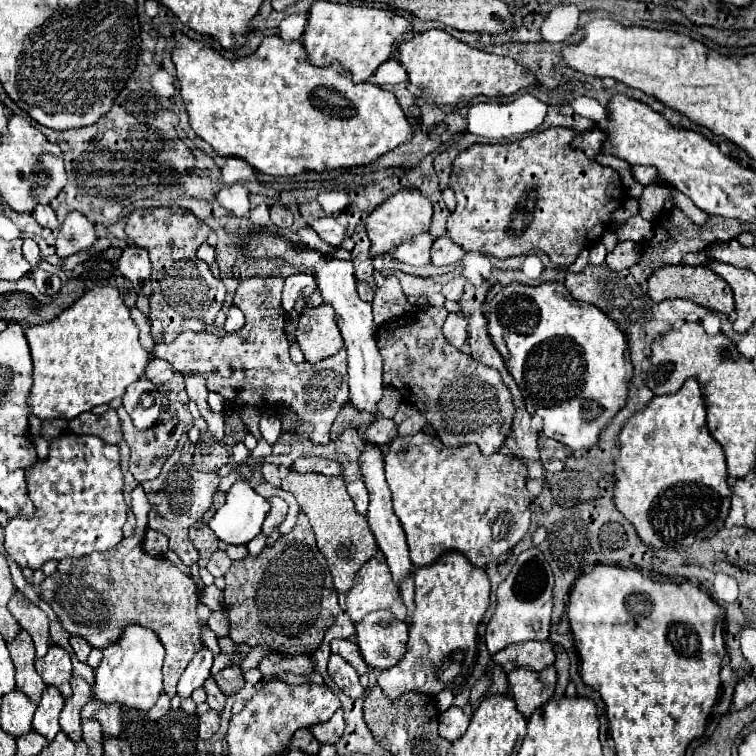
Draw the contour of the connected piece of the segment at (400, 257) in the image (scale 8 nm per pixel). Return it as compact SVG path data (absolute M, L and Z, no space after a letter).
M420 233L414 239L410 239L408 243L400 243L400 247L396 247L392 251L392 257L396 261L408 263L408 265L426 265L426 263L430 263L432 241L434 239L428 233Z

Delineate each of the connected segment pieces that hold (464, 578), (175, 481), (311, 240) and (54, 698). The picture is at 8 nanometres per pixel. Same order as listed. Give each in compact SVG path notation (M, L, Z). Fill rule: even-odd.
M448 553L430 567L414 571L416 609L410 617L410 639L404 657L396 667L378 675L378 685L390 699L404 691L422 691L436 695L442 689L456 689L466 683L476 657L476 627L490 603L490 581L484 569L472 567L460 553Z
M176 453L164 463L162 473L156 479L142 483L142 489L150 501L148 527L164 533L170 539L170 549L182 559L184 565L192 565L198 561L198 551L188 537L188 529L210 509L214 491L218 489L218 481L220 477L216 473L202 473L192 465L188 455Z
M304 225L304 227L300 227L300 229L298 229L298 237L300 237L300 241L302 241L306 247L316 249L316 251L320 251L322 255L330 255L330 253L334 253L334 251L336 251L334 247L324 245L324 241L320 243L320 237L318 237L318 235L308 227L308 225Z
M48 685L44 689L44 695L42 695L42 701L36 709L36 715L34 715L34 731L44 735L48 741L52 741L56 737L56 733L60 731L60 723L58 723L58 715L64 707L64 697L60 695L60 691L52 685Z

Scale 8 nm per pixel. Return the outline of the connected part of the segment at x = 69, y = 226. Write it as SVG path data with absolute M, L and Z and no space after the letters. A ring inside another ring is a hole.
M72 211L60 231L58 231L58 239L56 239L56 255L60 259L66 259L78 251L84 251L88 247L92 247L96 241L96 231L94 231L94 223L90 223L82 213Z

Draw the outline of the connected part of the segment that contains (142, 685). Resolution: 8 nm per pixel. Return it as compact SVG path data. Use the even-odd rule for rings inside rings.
M128 625L120 639L104 649L104 657L94 671L94 697L102 703L120 703L138 711L148 711L162 693L162 659L164 647L156 633L140 625Z

